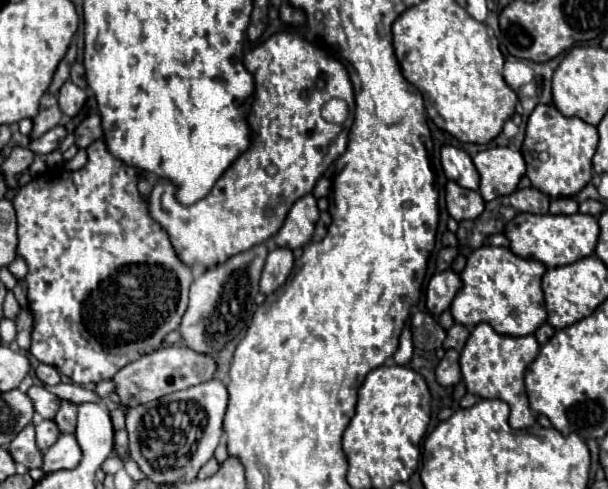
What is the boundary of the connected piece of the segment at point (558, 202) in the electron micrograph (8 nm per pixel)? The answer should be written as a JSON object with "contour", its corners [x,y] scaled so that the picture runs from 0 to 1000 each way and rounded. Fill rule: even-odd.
{"contour":[[[919,403],[919,407],[910,407],[906,411],[906,423],[903,423],[903,436],[910,440],[939,440],[939,436],[949,436],[949,411],[939,407],[939,403]]]}

